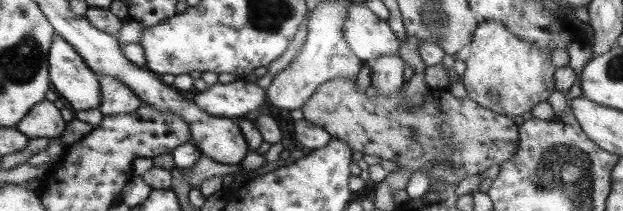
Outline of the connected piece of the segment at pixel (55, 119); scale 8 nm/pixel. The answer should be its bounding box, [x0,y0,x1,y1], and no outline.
[16,99,63,139]

